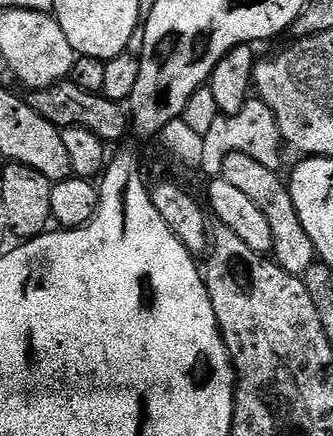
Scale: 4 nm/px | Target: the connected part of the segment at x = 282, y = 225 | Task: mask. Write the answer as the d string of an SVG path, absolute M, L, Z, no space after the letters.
M230 153L224 159L224 164L220 170L220 175L230 185L234 185L250 197L266 213L266 221L270 221L270 233L274 233L274 245L272 246L271 258L275 259L286 273L303 276L310 265L317 262L316 246L314 241L310 241L310 233L302 229L298 221L298 209L294 209L292 195L288 192L287 182L277 172L270 170L266 165L261 165L259 161L254 161L254 157L246 157L246 153Z

